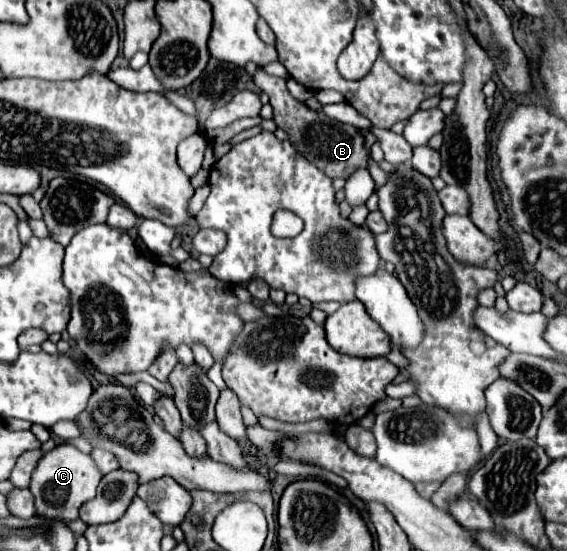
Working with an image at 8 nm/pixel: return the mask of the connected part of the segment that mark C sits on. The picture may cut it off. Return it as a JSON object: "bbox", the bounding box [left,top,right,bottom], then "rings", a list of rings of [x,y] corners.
{"bbox":[30,444,102,520],"rings":[[[58,444],[52,452],[44,454],[38,460],[38,466],[30,478],[30,492],[34,494],[36,516],[50,518],[50,520],[76,520],[80,506],[96,496],[96,486],[102,474],[90,454],[80,452],[70,444]]]}

